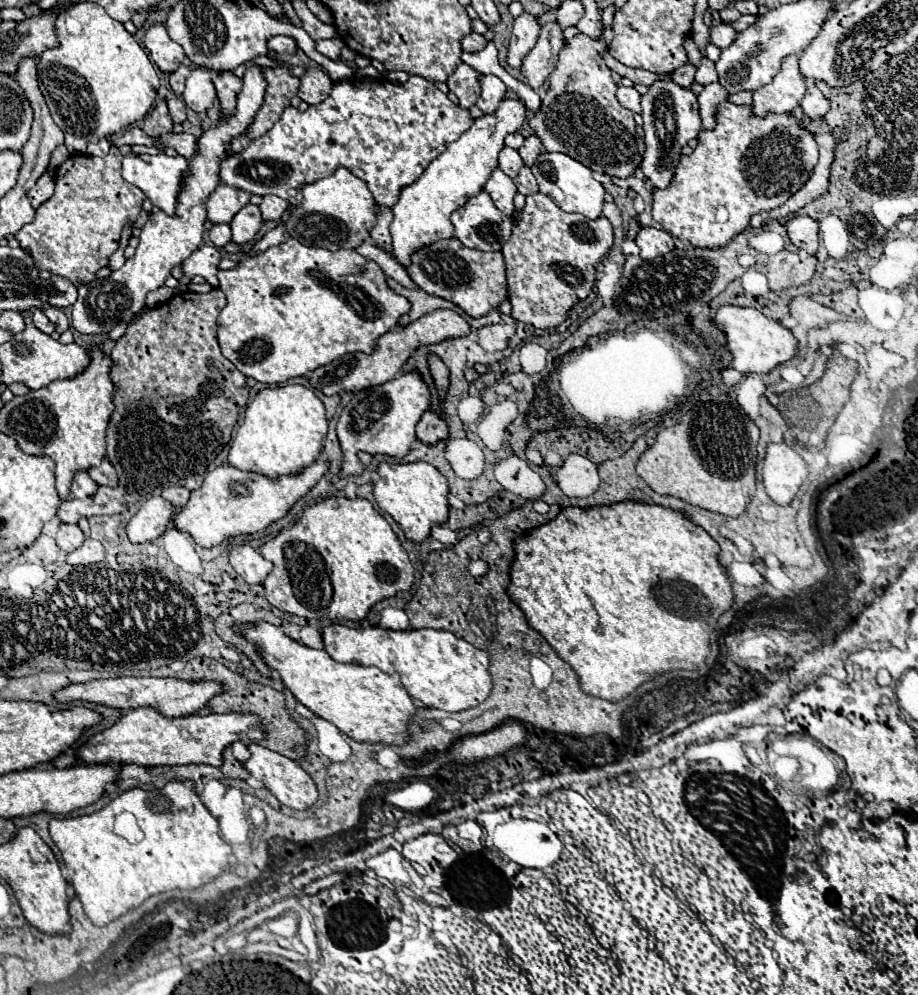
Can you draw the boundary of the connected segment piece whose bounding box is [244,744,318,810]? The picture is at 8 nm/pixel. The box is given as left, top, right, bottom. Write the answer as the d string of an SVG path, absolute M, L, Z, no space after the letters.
M250 744L248 750L252 752L252 758L244 762L244 768L250 772L250 776L254 776L256 780L264 782L264 786L284 804L284 806L290 806L290 808L296 808L296 810L306 810L308 806L312 806L318 798L318 792L316 792L316 784L312 782L312 778L300 768L298 762L294 762L292 758L286 758L278 752L272 752L264 746L258 746L258 744Z

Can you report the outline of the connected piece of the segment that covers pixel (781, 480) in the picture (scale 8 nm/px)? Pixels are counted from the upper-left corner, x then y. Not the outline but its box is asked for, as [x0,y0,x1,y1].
[762,444,808,504]

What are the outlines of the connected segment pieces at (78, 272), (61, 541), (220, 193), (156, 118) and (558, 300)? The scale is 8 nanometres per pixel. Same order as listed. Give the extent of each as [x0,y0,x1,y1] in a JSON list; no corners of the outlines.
[[16,148,146,286],[56,522,86,552],[206,182,252,224],[142,100,172,138],[502,192,614,328]]

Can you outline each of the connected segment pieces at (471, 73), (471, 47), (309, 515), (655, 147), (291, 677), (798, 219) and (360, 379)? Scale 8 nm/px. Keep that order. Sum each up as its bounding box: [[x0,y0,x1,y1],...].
[[446,64,480,110],[460,32,488,52],[260,496,414,622],[642,80,702,188],[232,620,416,744],[786,216,818,254],[310,310,470,396]]

